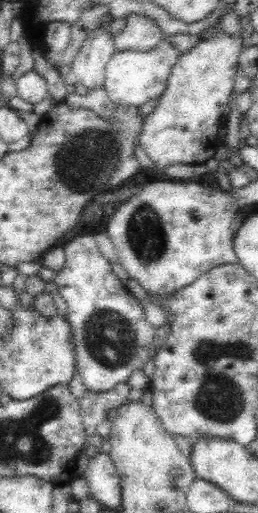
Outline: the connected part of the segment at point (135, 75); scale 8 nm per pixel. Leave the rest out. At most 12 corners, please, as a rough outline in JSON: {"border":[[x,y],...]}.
{"border":[[164,37],[153,49],[115,50],[104,89],[139,107],[165,92],[181,55]]}

